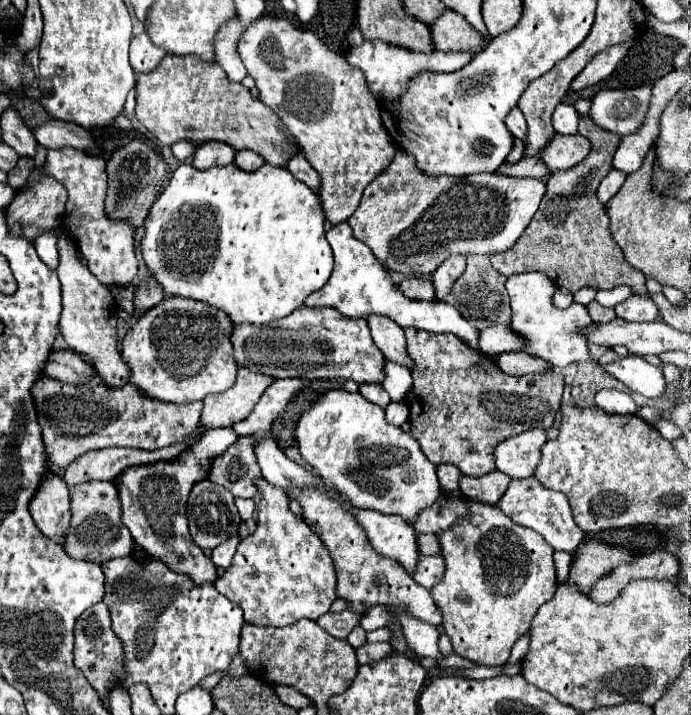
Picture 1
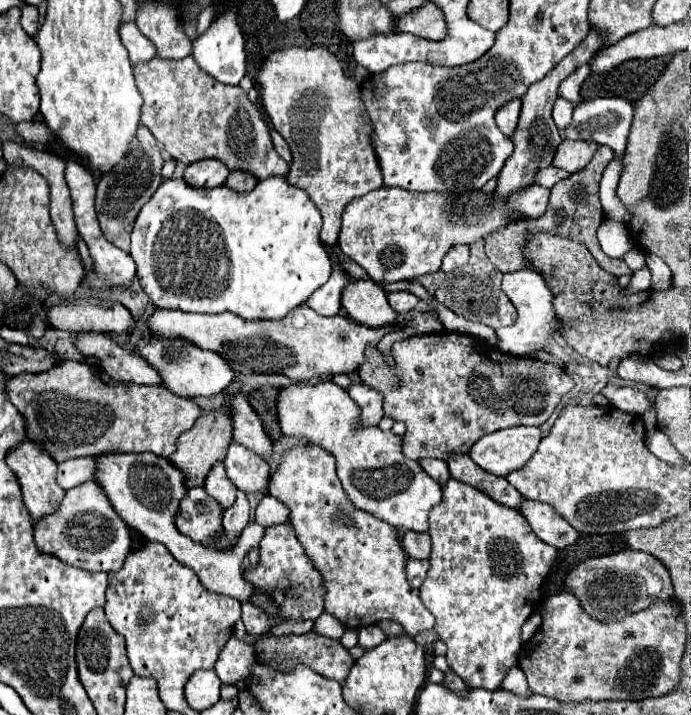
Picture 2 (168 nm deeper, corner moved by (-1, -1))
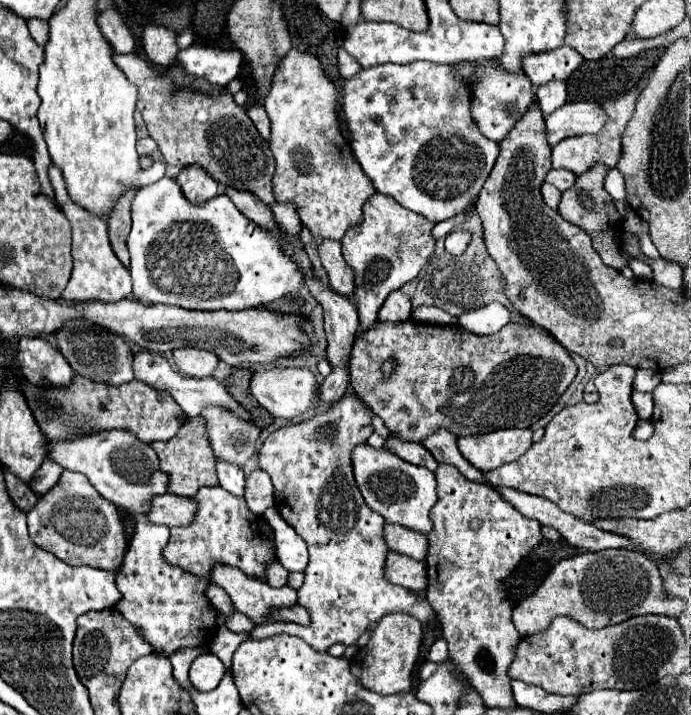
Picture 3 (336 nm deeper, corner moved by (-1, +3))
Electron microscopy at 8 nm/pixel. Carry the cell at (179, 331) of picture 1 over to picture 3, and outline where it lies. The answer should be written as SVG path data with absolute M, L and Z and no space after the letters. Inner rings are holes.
M184 347L184 349L176 349L172 355L174 355L174 363L178 365L178 369L186 373L188 377L196 377L196 379L210 377L218 365L218 357L204 349Z

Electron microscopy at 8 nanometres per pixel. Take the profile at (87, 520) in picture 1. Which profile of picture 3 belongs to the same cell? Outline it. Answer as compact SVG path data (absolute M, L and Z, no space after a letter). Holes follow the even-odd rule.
M62 471L60 481L38 499L26 517L30 539L66 565L88 565L114 571L124 561L128 539L120 523L118 509L108 499L100 497L100 493L80 473Z

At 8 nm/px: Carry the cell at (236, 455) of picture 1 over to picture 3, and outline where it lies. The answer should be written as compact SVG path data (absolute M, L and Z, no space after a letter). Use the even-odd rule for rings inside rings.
M220 485L202 487L194 499L198 503L194 521L188 527L170 529L170 539L162 551L162 557L170 565L208 581L212 577L214 565L232 565L244 571L248 577L262 579L266 575L266 565L276 559L272 527L258 515L250 513L244 497L236 497Z

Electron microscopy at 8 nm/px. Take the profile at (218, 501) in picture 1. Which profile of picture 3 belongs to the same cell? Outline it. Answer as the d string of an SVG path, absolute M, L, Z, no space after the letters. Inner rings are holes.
M164 493L162 497L152 497L148 519L152 523L162 523L166 527L186 527L194 521L196 501L186 497L176 497L174 493Z

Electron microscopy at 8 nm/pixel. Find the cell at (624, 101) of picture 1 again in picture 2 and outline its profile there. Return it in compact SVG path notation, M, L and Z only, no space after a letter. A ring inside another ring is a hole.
M596 97L590 101L580 103L574 109L574 121L572 125L564 131L566 139L584 139L584 141L596 141L602 145L608 145L614 149L614 155L618 157L620 153L624 153L626 141L628 141L628 133L630 133L630 125L632 125L632 117L634 117L636 109L632 101L624 101L622 97Z

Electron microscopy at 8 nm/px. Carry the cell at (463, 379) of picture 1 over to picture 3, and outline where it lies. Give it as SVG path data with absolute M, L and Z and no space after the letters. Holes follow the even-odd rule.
M404 321L404 323L376 323L368 333L364 333L352 347L352 363L350 363L350 381L352 387L356 391L356 395L376 413L384 419L386 427L392 433L400 433L402 439L406 441L422 441L424 437L428 437L432 431L436 431L438 427L450 429L454 435L472 435L472 433L488 433L488 431L496 431L496 429L508 429L508 427L516 427L516 429L524 429L534 425L540 417L544 417L558 401L558 397L566 391L566 387L574 381L576 377L576 363L572 361L570 353L542 327L536 325L520 325L510 321L508 325L504 325L500 331L492 333L492 335L474 335L470 331L466 331L460 325L420 325L418 321ZM386 361L394 361L394 373L384 379L382 375L382 365Z

